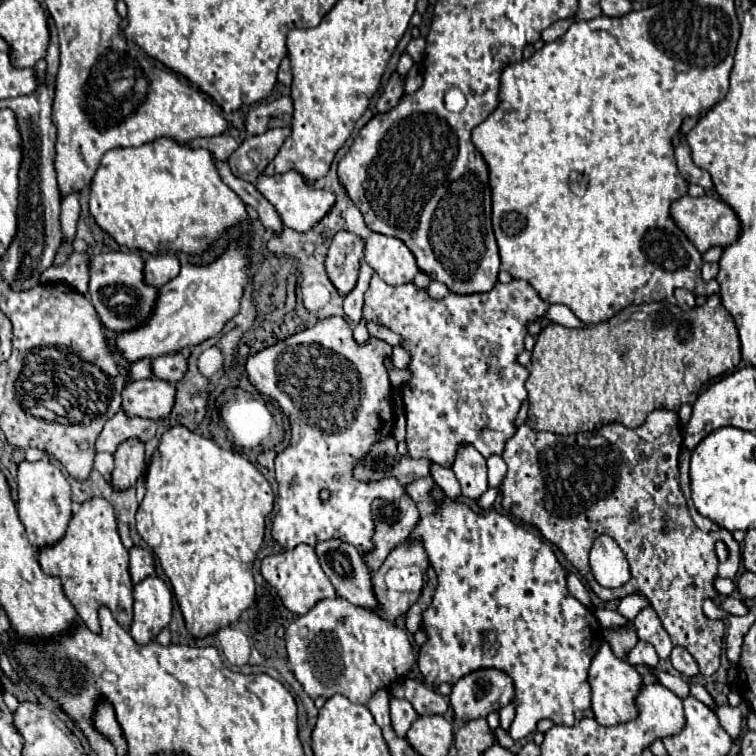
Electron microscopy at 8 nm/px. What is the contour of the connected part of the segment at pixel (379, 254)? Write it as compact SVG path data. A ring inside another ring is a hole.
M370 234L366 240L364 260L386 284L406 284L418 274L414 254L404 242L384 234Z

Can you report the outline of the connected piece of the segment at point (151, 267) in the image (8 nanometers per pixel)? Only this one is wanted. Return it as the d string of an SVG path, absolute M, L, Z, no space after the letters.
M158 254L146 260L144 264L144 282L154 288L164 286L168 280L176 278L180 272L180 262L172 254Z

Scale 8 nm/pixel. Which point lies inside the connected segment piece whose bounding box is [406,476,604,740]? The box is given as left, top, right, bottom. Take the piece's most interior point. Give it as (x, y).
(501, 602)

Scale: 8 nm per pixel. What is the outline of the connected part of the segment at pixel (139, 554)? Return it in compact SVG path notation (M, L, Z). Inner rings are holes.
M132 546L128 570L130 570L130 576L132 576L134 584L138 584L146 576L154 574L154 556L152 556L152 552L144 550L140 546Z

